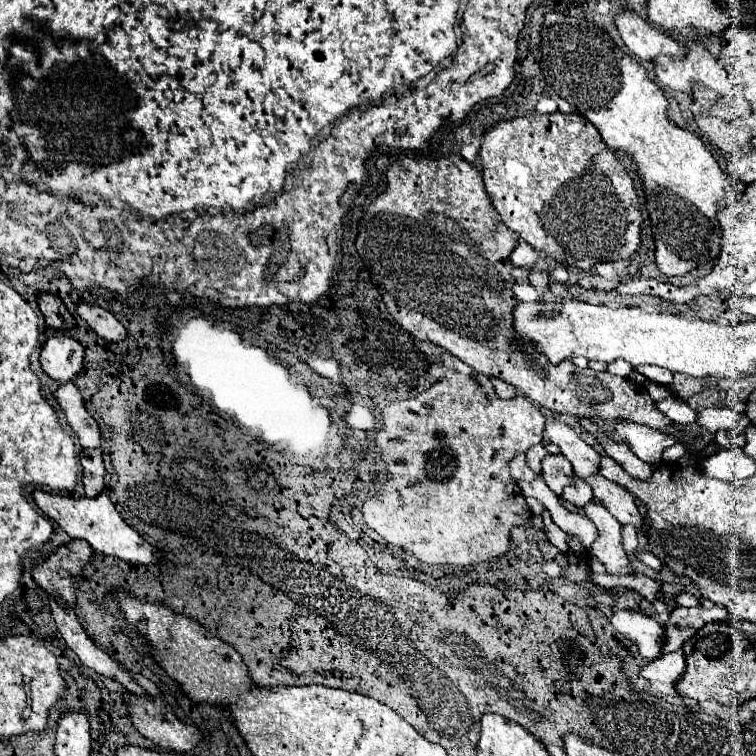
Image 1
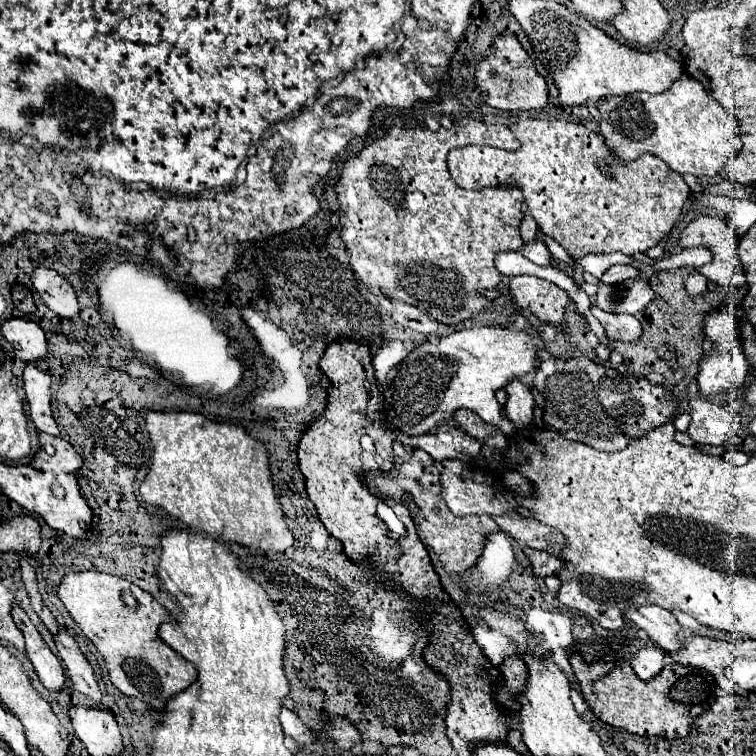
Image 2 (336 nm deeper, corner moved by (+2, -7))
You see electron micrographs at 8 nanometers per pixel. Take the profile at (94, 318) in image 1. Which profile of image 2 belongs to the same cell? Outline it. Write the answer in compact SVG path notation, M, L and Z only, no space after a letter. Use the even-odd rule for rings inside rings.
M36 267L32 273L32 289L40 293L46 307L52 309L56 315L70 319L80 313L80 305L72 285L54 269Z

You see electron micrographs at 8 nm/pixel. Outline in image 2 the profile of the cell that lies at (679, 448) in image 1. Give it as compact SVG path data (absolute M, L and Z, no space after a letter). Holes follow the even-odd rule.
M692 383L686 389L686 397L690 401L690 415L692 415L688 435L696 443L724 445L740 429L740 415L724 405L700 399L696 395L696 383Z

